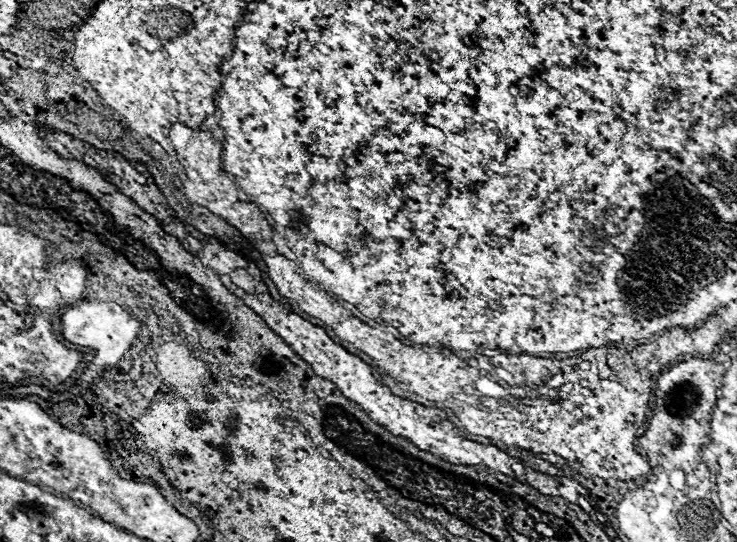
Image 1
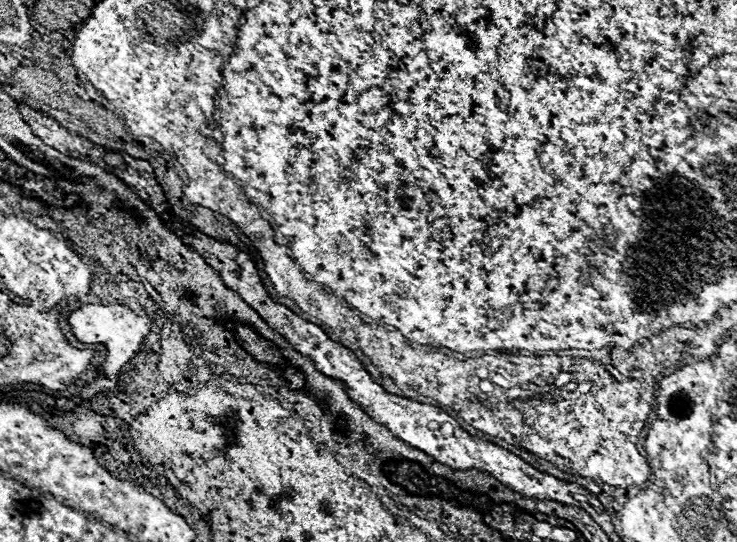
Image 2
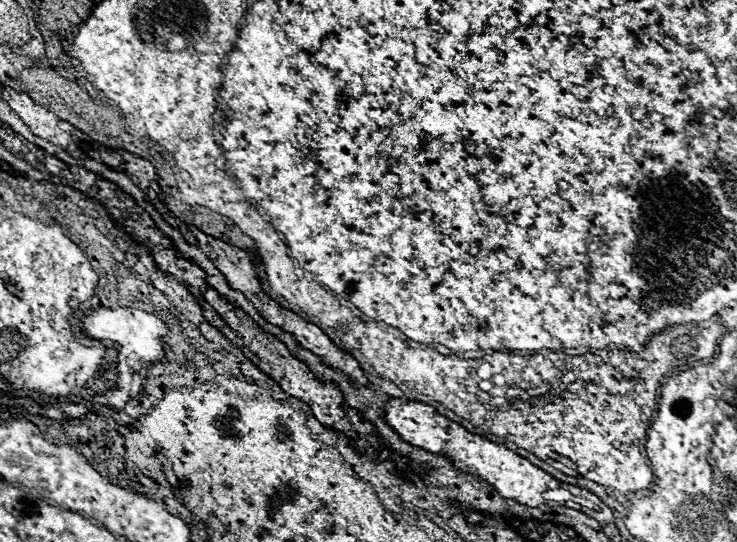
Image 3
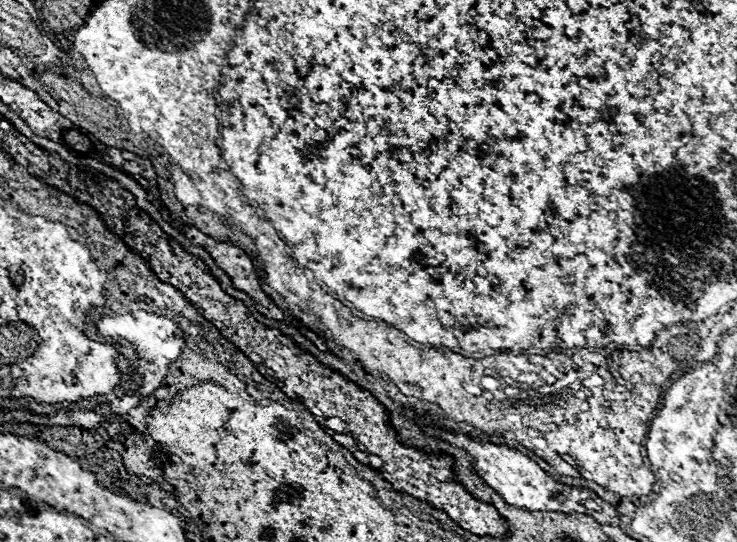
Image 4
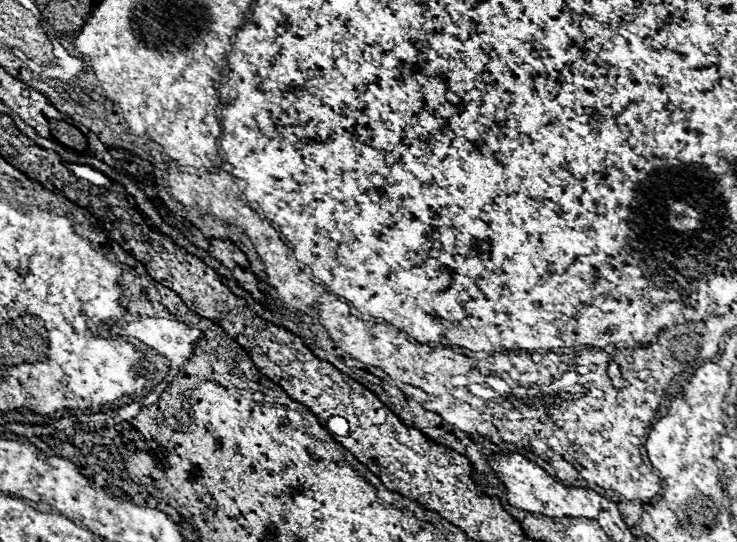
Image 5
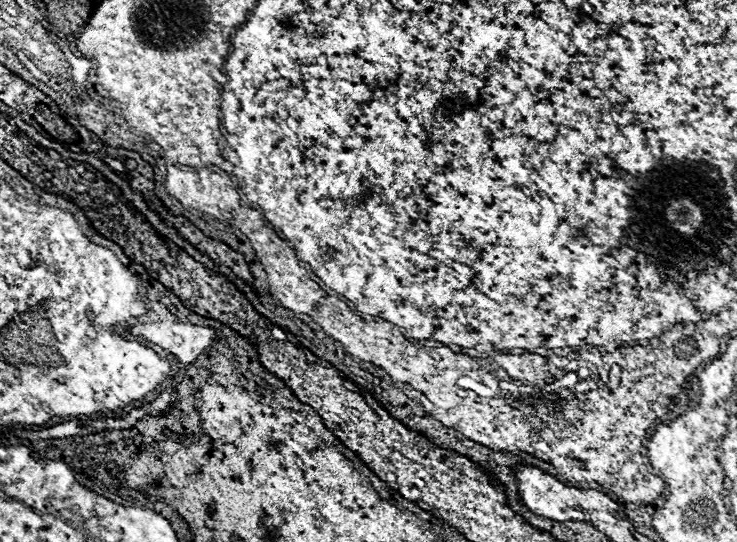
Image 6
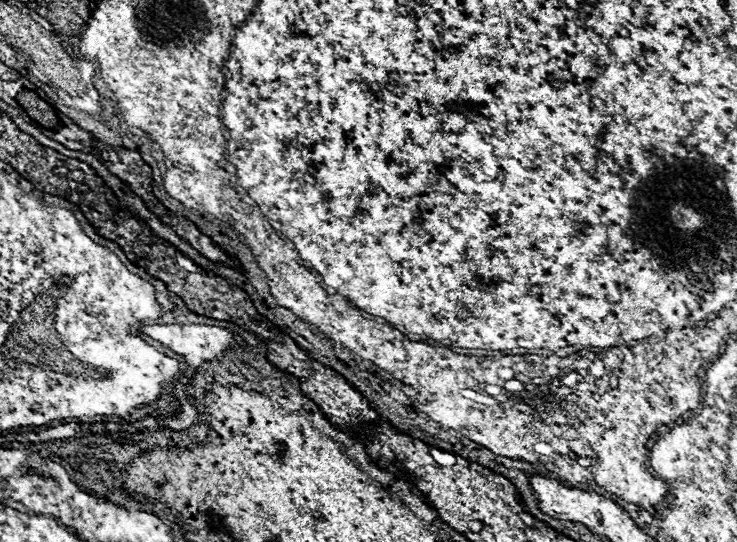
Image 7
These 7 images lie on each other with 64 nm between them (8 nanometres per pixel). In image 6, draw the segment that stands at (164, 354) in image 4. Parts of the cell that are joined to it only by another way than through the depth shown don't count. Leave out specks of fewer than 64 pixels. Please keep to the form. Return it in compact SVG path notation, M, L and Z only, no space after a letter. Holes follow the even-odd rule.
M150 322L130 328L132 334L162 346L180 360L180 366L192 364L202 352L220 340L220 332L208 326L182 324L182 322Z

